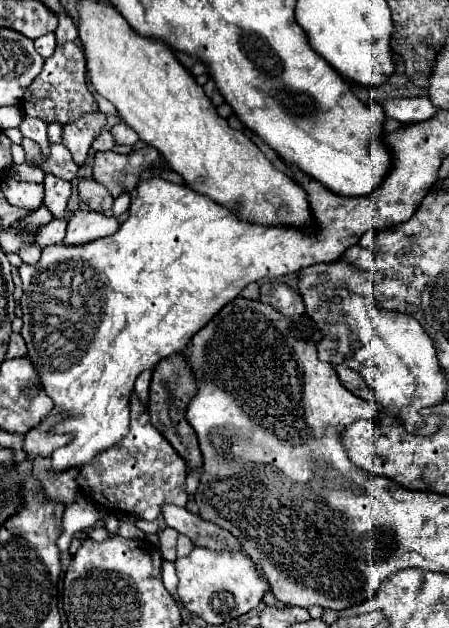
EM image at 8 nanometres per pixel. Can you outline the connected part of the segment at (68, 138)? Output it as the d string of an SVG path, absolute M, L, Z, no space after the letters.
M102 112L82 114L78 120L64 124L62 144L70 150L74 162L78 166L86 164L90 146L96 140L96 134L100 134L100 130L104 130L104 124L106 124L106 116Z

